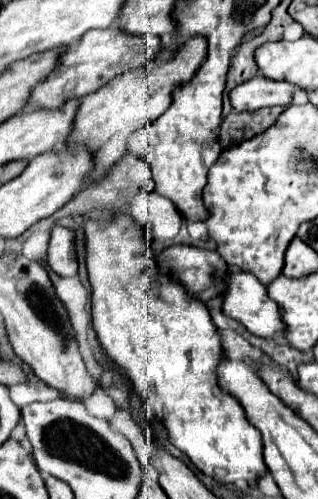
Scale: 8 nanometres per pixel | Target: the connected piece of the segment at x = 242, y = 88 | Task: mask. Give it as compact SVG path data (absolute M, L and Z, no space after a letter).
M253 76L229 92L235 112L253 112L265 106L287 106L293 102L295 86L287 82L275 82L269 78Z

